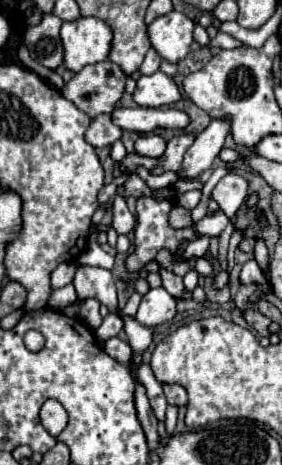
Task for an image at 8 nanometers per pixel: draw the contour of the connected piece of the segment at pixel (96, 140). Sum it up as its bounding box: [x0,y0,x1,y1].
[86,114,122,148]

